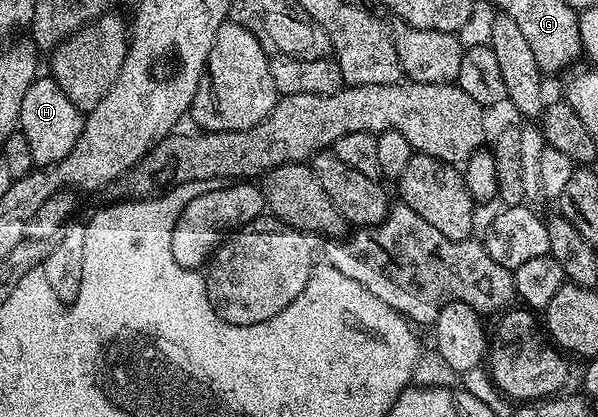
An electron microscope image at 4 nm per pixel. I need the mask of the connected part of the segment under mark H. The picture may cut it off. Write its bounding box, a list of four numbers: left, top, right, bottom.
[18,75,86,166]

